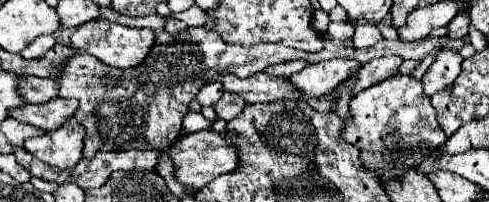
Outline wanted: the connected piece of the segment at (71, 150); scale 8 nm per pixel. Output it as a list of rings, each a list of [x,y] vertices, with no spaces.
[[[69,119],[63,127],[59,127],[59,131],[27,139],[25,149],[51,167],[71,169],[79,163],[79,159],[83,159],[83,139],[83,125]]]

